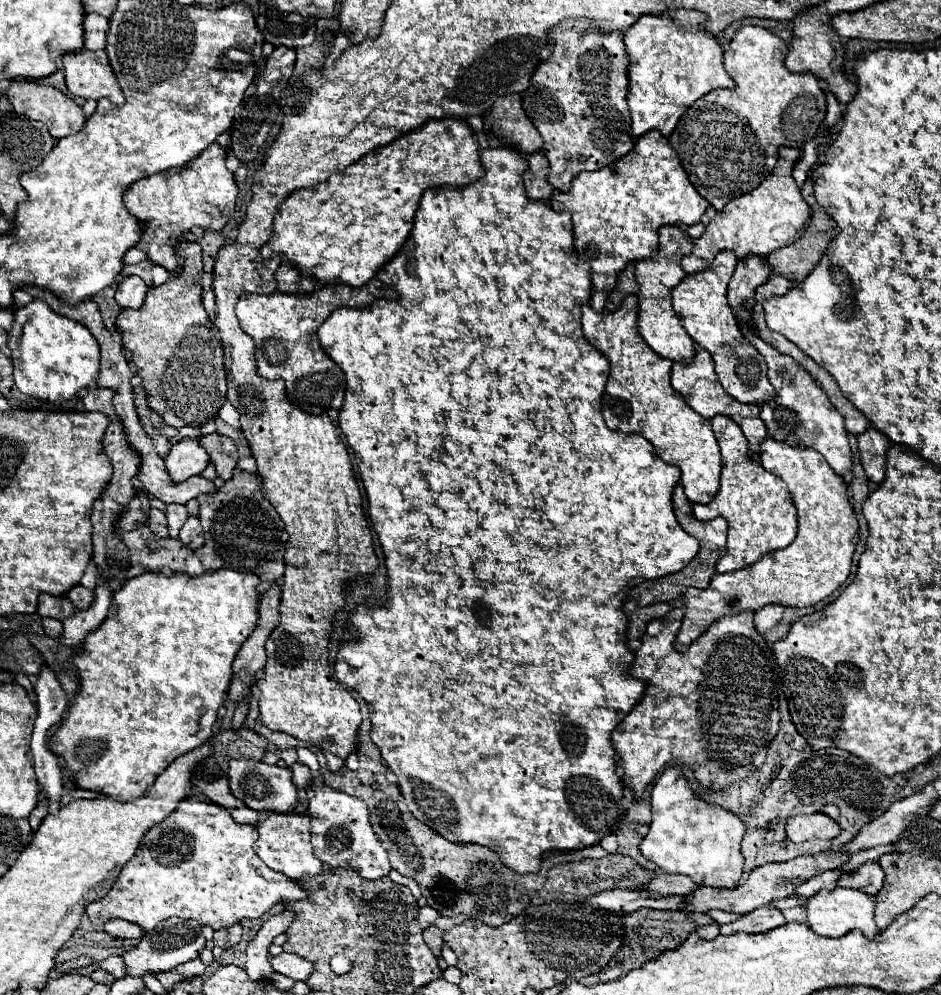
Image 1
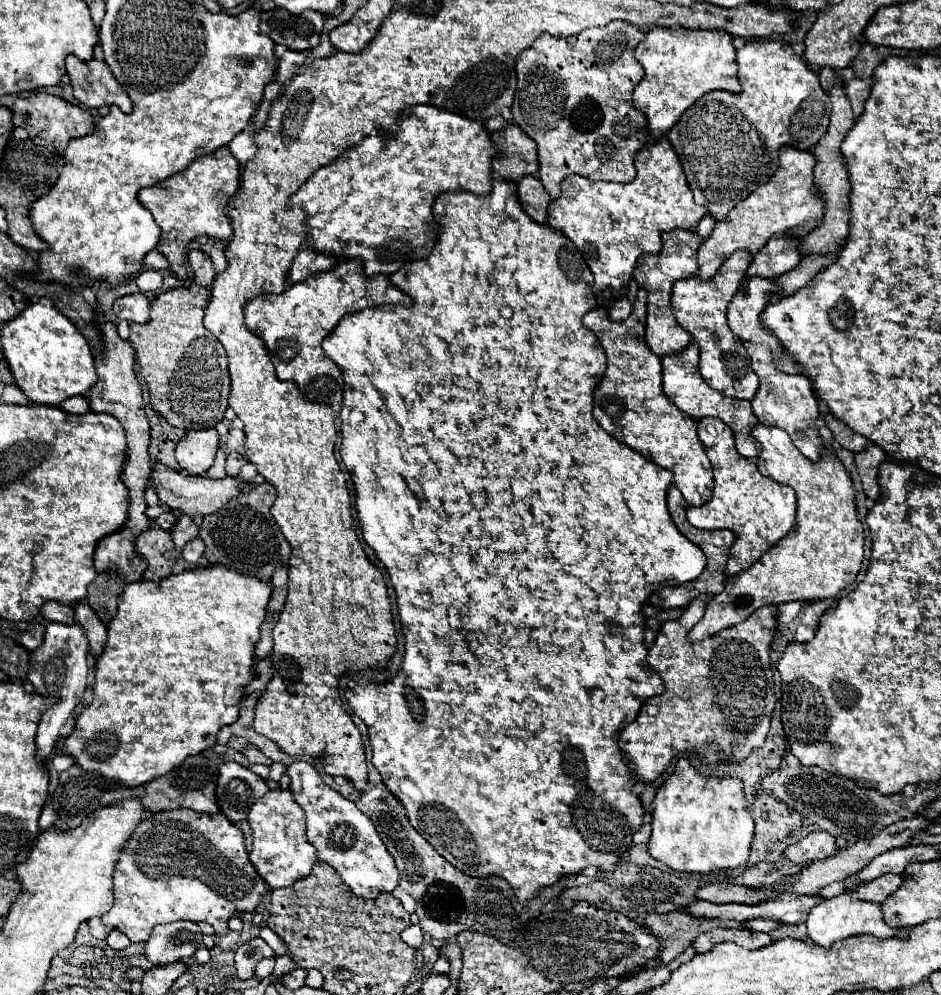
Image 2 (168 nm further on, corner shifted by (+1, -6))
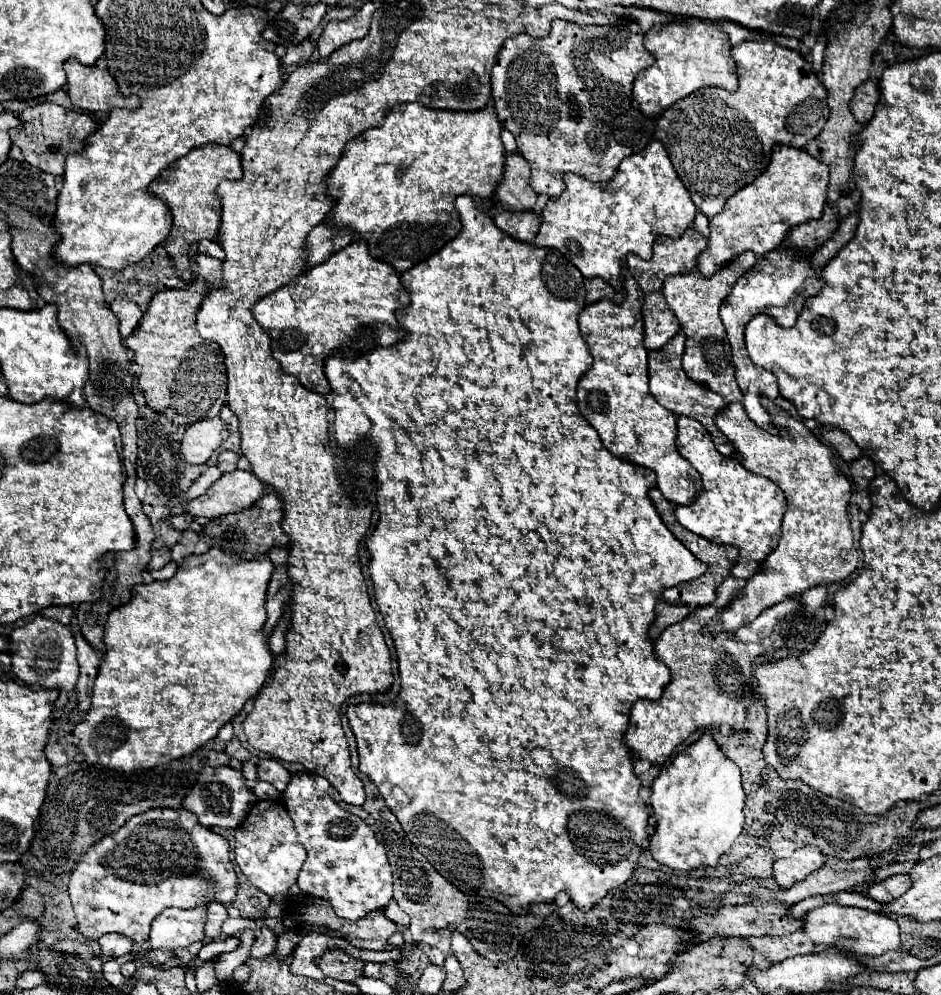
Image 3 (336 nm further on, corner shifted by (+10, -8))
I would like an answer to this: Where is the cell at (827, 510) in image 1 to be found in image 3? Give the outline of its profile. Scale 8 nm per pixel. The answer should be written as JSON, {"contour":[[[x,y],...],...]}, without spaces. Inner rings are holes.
{"contour":[[[766,400],[766,410],[774,424],[778,424],[780,436],[772,436],[748,420],[740,402],[728,404],[720,416],[716,416],[716,424],[728,440],[732,440],[738,460],[752,474],[774,480],[786,494],[788,508],[782,520],[782,534],[778,546],[764,558],[756,574],[746,580],[746,586],[702,628],[702,632],[734,632],[750,624],[762,610],[784,602],[790,596],[802,594],[814,586],[828,586],[832,582],[846,580],[858,564],[858,554],[852,546],[850,520],[846,514],[850,482],[836,468],[832,450],[780,406]]]}

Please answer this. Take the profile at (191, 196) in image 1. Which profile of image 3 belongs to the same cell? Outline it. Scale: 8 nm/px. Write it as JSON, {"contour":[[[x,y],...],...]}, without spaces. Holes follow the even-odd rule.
{"contour":[[[208,144],[172,162],[150,184],[148,188],[150,194],[164,200],[172,212],[172,230],[168,240],[162,244],[162,248],[176,264],[186,260],[188,248],[192,242],[198,242],[202,238],[208,238],[208,240],[216,238],[220,228],[220,204],[216,198],[216,186],[220,184],[220,180],[234,180],[240,176],[242,176],[240,156],[228,146]]]}

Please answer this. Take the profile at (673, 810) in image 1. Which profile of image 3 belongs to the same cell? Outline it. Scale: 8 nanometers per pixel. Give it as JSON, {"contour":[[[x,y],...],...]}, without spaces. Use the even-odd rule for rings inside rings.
{"contour":[[[704,734],[698,742],[684,748],[670,762],[670,766],[660,772],[660,776],[652,784],[650,804],[654,810],[652,814],[656,818],[656,826],[654,826],[656,830],[650,836],[648,850],[658,864],[664,864],[672,870],[688,872],[700,866],[716,866],[720,856],[732,848],[734,840],[740,836],[744,828],[744,812],[742,812],[744,790],[740,782],[740,770],[732,760],[722,756],[722,750],[716,746],[710,734]]]}

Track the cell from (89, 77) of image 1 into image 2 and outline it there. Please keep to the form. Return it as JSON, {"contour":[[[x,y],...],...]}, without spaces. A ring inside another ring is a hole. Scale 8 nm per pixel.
{"contour":[[[67,58],[67,74],[71,78],[75,98],[87,108],[119,106],[123,112],[131,112],[131,100],[123,86],[115,80],[109,66],[99,60],[79,62],[79,58]]]}

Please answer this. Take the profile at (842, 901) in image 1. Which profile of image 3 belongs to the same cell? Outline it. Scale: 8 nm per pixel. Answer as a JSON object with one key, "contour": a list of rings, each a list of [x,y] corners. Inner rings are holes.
{"contour":[[[824,904],[820,908],[814,908],[804,916],[804,932],[814,944],[838,944],[840,948],[854,950],[861,956],[880,956],[889,950],[900,950],[900,930],[896,920],[862,908],[836,904]]]}

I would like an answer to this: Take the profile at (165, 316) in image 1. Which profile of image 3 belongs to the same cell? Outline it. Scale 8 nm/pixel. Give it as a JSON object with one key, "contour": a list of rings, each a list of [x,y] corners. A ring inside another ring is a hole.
{"contour":[[[178,288],[180,296],[154,296],[148,304],[138,328],[124,338],[124,346],[134,352],[134,362],[140,366],[138,388],[142,390],[148,408],[166,414],[176,424],[196,424],[218,416],[226,402],[226,366],[218,344],[200,338],[196,330],[196,312],[206,296],[202,290]]]}

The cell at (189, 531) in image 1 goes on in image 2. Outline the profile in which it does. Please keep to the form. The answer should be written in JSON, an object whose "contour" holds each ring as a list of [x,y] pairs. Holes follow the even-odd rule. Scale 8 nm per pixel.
{"contour":[[[201,538],[187,542],[187,546],[183,548],[183,560],[189,564],[199,564],[199,560],[203,558],[203,550],[205,550],[205,544]]]}

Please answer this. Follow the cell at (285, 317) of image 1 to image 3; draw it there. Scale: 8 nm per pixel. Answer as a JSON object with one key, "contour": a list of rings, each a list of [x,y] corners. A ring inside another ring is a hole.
{"contour":[[[356,240],[338,254],[332,254],[324,264],[308,268],[294,282],[258,300],[252,316],[268,332],[272,356],[280,362],[282,372],[296,376],[306,390],[328,396],[332,390],[324,376],[324,360],[348,346],[364,350],[366,344],[354,340],[360,338],[360,326],[370,326],[378,344],[392,346],[404,336],[394,310],[406,308],[408,304],[410,296],[400,284],[400,274],[388,264],[374,262],[368,254],[366,240]]]}

